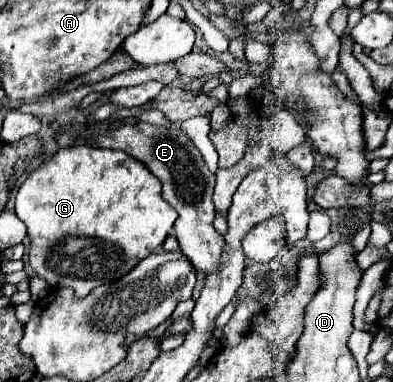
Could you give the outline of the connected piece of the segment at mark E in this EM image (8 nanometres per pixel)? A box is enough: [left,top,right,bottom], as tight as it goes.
[92,122,224,274]

